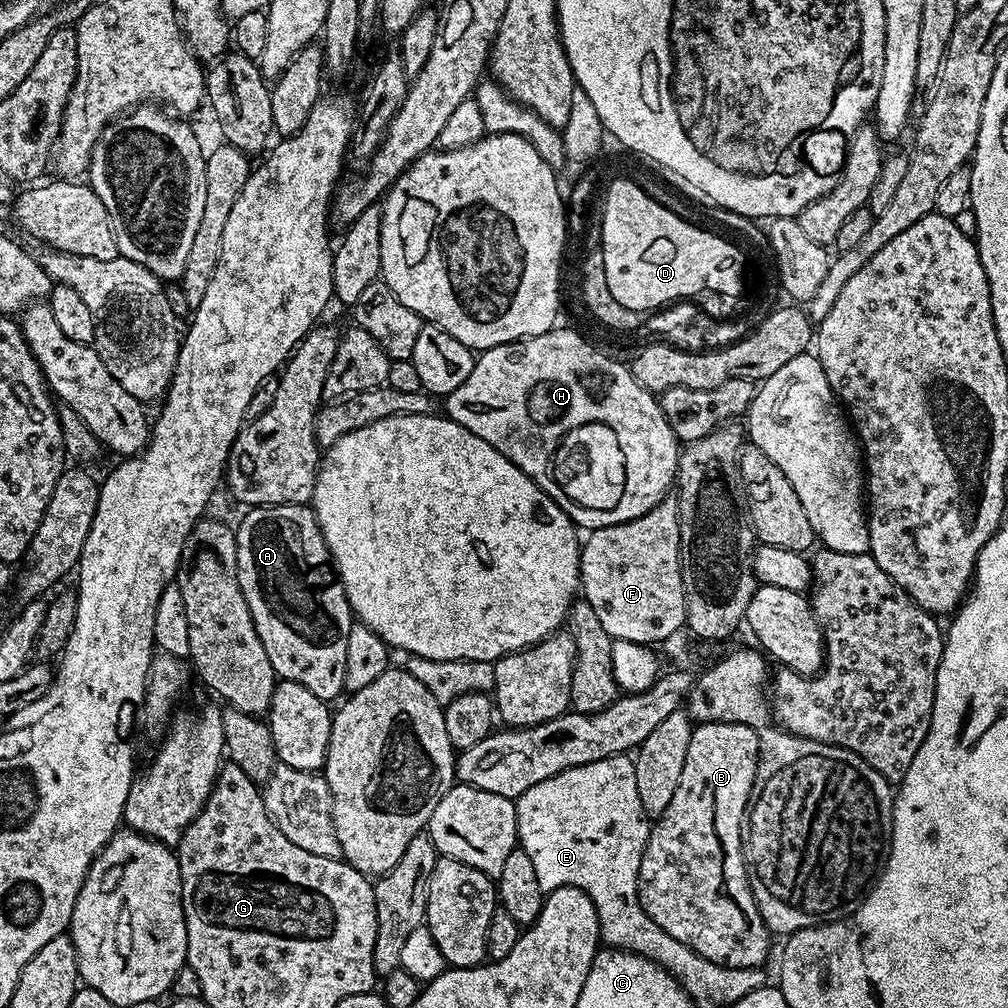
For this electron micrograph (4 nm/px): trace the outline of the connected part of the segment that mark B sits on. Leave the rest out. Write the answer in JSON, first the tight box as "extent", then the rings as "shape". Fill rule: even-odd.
{"extent":[636,720,773,968],"shape":[[[721,720],[697,723],[692,730],[689,749],[686,753],[685,766],[682,769],[678,788],[674,791],[674,798],[671,799],[665,812],[657,817],[651,825],[648,833],[648,841],[646,842],[646,850],[642,854],[642,866],[638,870],[638,886],[636,887],[636,893],[640,899],[642,910],[646,914],[650,914],[652,921],[658,926],[662,926],[662,930],[666,930],[666,934],[670,934],[670,938],[682,942],[682,946],[690,946],[690,950],[702,954],[702,958],[706,958],[718,966],[759,968],[765,963],[763,960],[767,958],[768,947],[771,946],[773,940],[766,926],[766,922],[758,910],[758,902],[754,898],[752,887],[748,881],[748,868],[744,865],[744,842],[742,833],[746,823],[746,813],[754,795],[752,787],[754,786],[756,767],[759,761],[760,734],[756,729],[746,726],[745,724],[731,724],[730,722],[722,722]]]}

